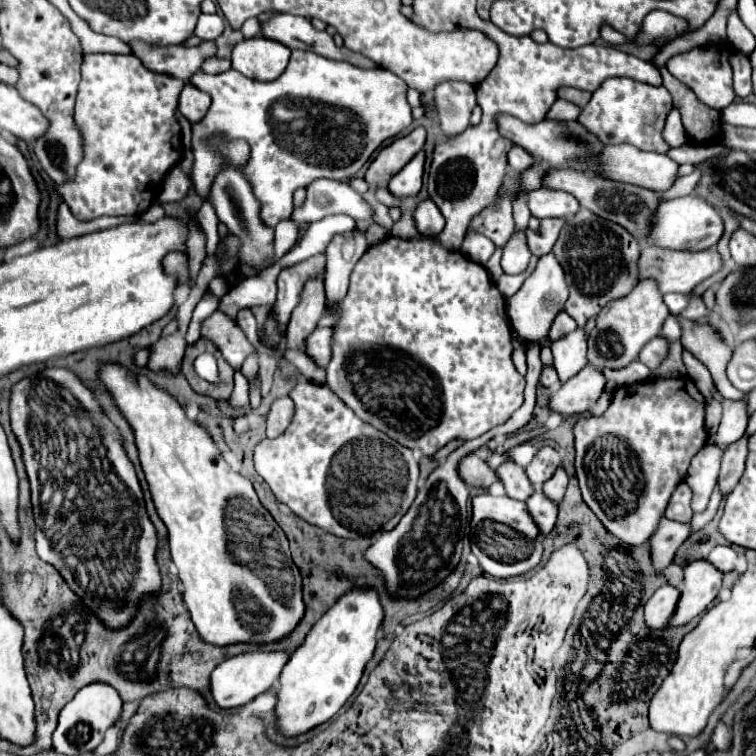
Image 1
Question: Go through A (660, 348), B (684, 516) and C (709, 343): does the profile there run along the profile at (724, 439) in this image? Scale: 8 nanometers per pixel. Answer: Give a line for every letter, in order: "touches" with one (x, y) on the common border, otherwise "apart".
A: apart
B: apart
C: touches (735, 400)

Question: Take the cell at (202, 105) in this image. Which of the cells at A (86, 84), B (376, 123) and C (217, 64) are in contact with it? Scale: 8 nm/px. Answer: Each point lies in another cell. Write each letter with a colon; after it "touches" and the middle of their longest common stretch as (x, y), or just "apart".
A: touches (179, 95)
B: touches (204, 92)
C: apart

